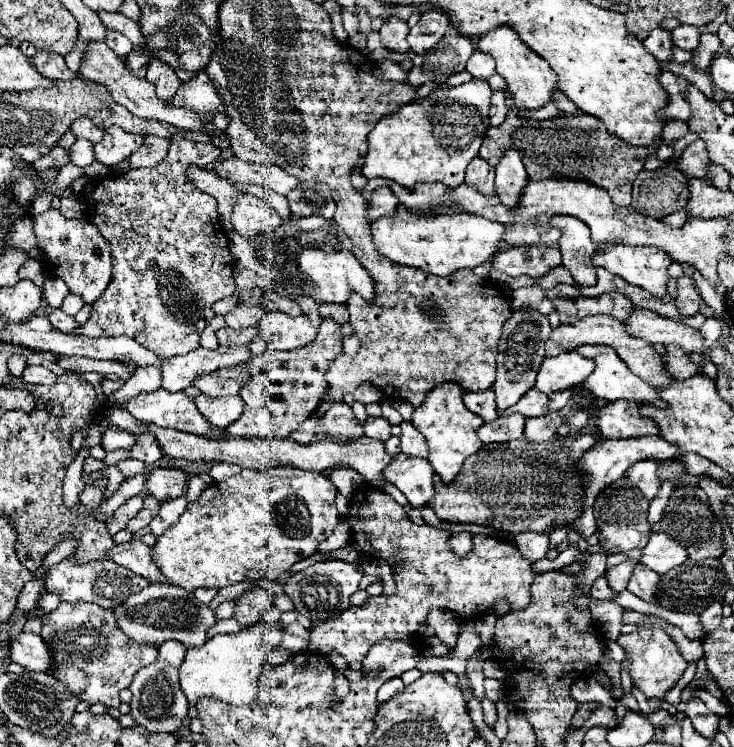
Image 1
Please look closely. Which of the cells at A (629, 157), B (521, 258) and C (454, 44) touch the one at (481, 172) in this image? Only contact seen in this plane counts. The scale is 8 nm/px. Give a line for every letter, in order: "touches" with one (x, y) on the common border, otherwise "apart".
A: touches (484, 159)
B: apart
C: apart

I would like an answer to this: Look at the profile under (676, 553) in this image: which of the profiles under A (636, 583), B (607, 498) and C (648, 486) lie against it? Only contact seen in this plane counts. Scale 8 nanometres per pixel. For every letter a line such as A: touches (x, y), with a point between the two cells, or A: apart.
A: touches (650, 568)
B: touches (647, 541)
C: apart

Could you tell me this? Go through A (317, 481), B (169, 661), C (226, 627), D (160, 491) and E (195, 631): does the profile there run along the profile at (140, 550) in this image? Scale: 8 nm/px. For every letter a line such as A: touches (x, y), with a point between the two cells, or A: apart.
A: touches (159, 567)
B: apart
C: apart
D: apart
E: touches (160, 583)

